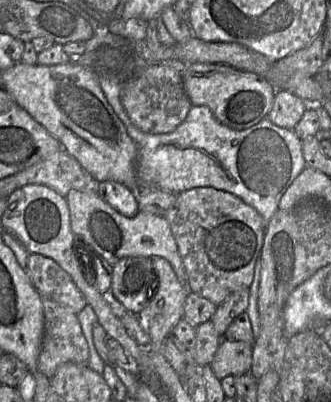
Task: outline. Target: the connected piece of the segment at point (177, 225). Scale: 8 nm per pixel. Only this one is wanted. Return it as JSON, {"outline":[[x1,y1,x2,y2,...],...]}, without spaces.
{"outline":[[197,187,176,195,176,202,163,216,170,225,182,259,188,292,220,305,233,292,249,288,264,239,264,221,258,211,238,196,212,187]]}

